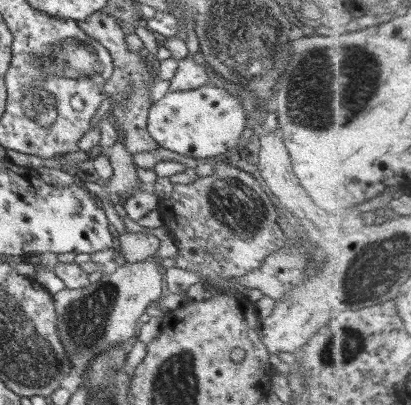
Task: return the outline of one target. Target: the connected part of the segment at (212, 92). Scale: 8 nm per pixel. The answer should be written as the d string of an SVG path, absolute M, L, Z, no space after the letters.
M217 85L203 86L177 92L167 91L160 99L150 103L146 114L146 131L159 147L170 150L175 154L184 154L191 158L209 158L217 154L228 154L239 144L239 135L245 130L247 116L243 112L243 102L233 96L229 90Z

